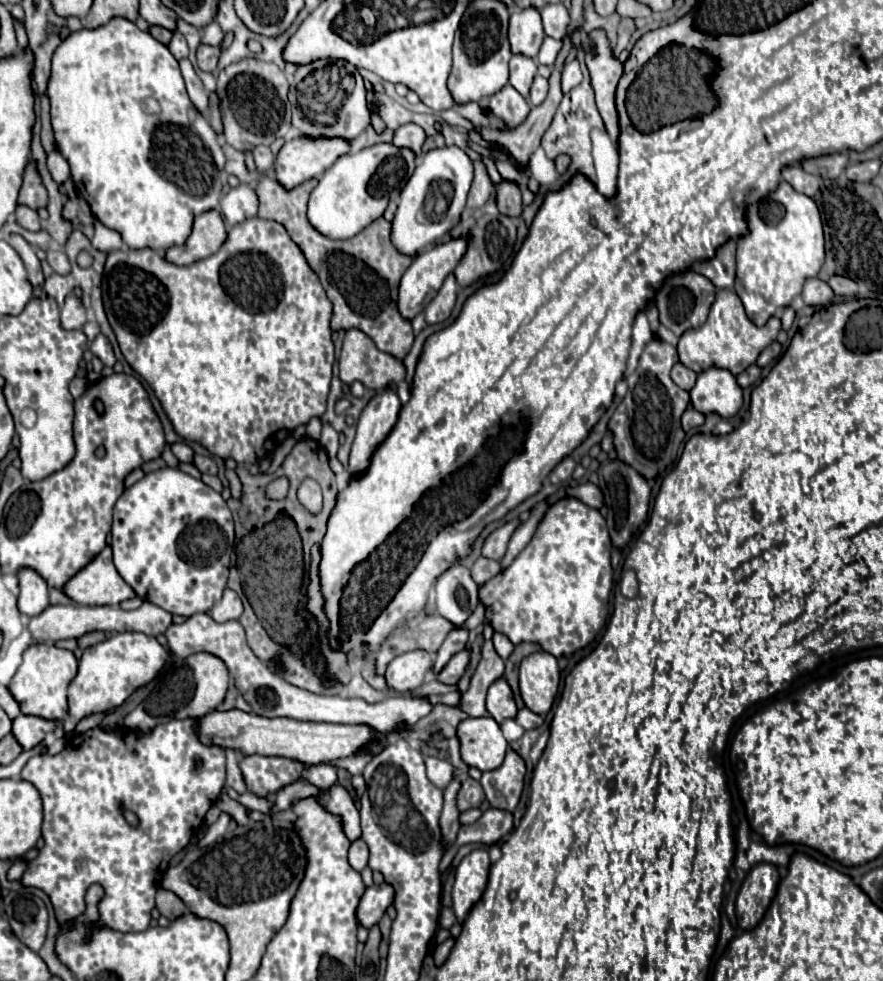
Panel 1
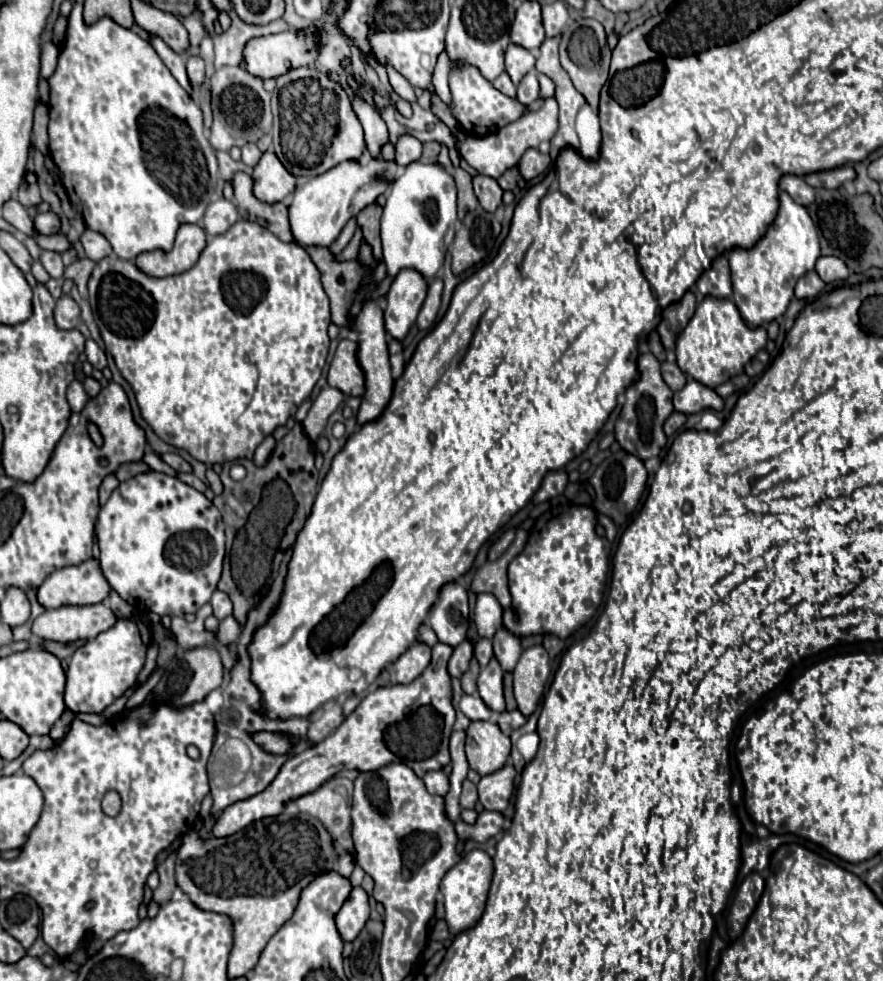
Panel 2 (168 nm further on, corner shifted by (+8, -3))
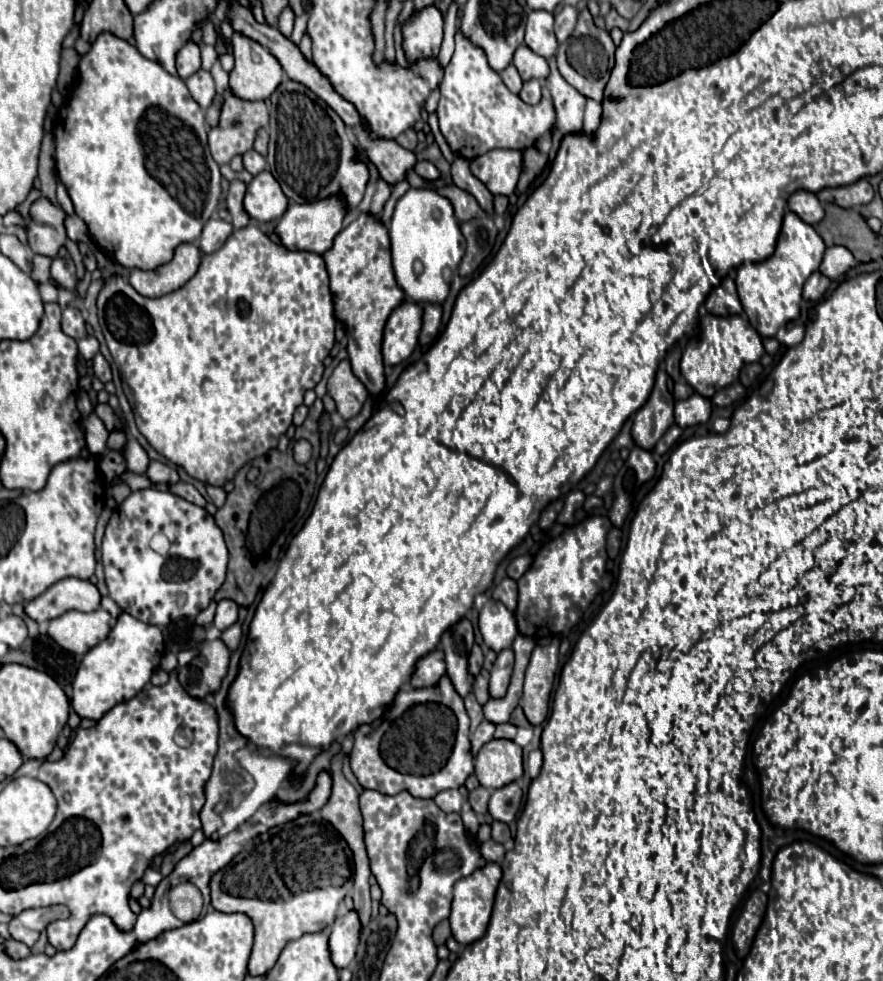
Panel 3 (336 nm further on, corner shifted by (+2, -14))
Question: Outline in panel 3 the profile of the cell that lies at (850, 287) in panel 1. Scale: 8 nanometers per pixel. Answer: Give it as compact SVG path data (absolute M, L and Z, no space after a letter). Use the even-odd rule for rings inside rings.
M829 247L825 251L825 257L823 257L819 271L829 279L839 279L855 265L857 265L857 261L853 259L853 255L845 247Z

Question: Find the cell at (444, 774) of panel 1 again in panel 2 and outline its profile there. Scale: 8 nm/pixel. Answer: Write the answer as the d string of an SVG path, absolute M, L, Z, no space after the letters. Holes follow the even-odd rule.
M437 770L437 772L427 772L423 776L423 782L427 786L429 794L437 794L437 796L445 796L449 792L449 778L445 776L445 772Z

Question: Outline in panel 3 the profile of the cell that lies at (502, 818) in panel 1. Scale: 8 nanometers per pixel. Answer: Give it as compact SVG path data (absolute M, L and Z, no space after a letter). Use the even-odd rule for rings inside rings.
M499 821L491 823L491 835L493 835L493 841L497 841L497 843L505 843L511 837L509 827L505 823L499 823Z

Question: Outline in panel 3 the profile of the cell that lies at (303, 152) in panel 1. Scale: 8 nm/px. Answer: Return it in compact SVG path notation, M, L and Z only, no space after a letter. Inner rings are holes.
M263 171L255 175L253 181L247 185L247 195L243 203L251 219L259 223L269 223L281 219L283 211L289 205L289 199L285 197L279 181L269 171Z

